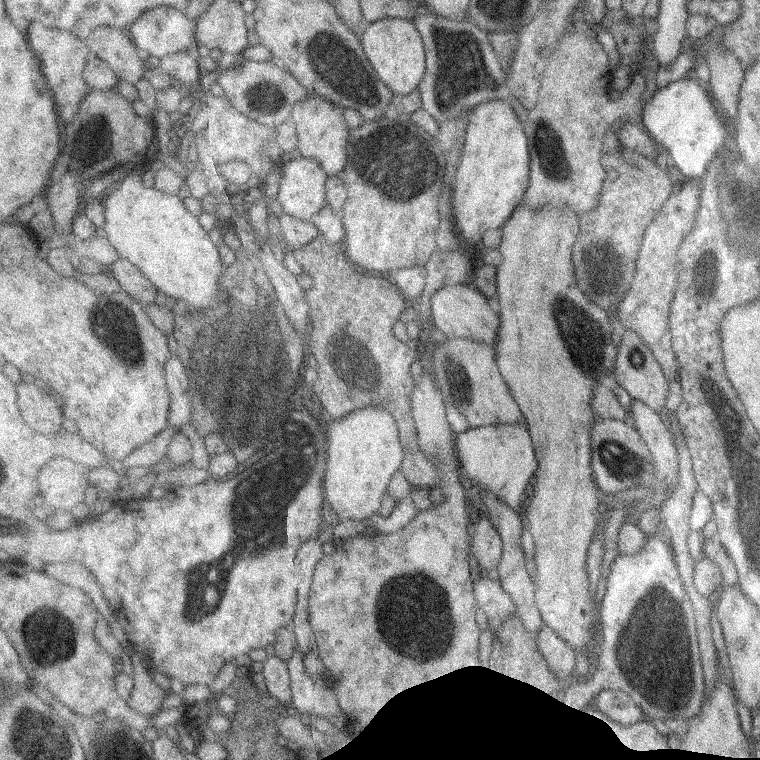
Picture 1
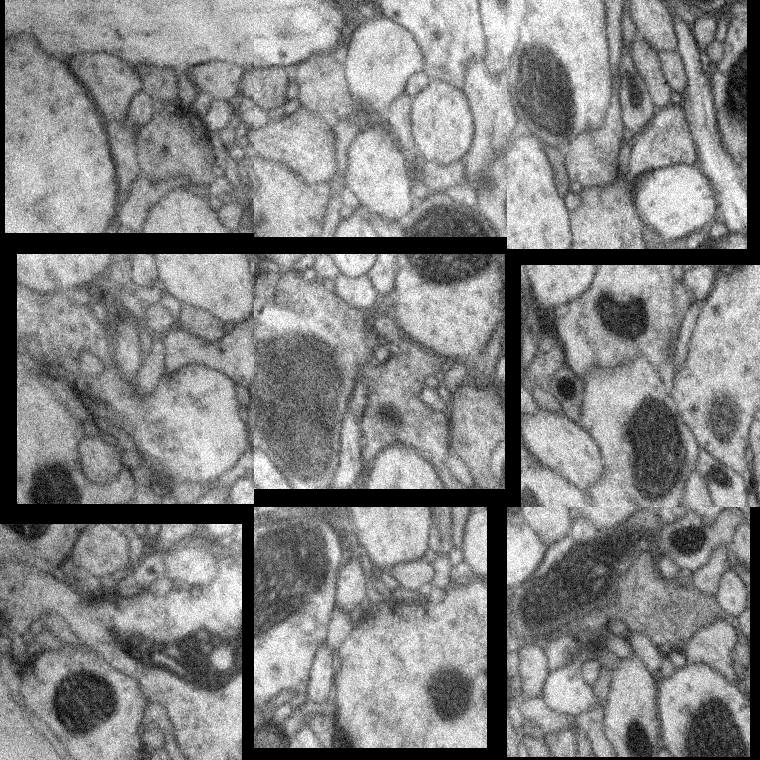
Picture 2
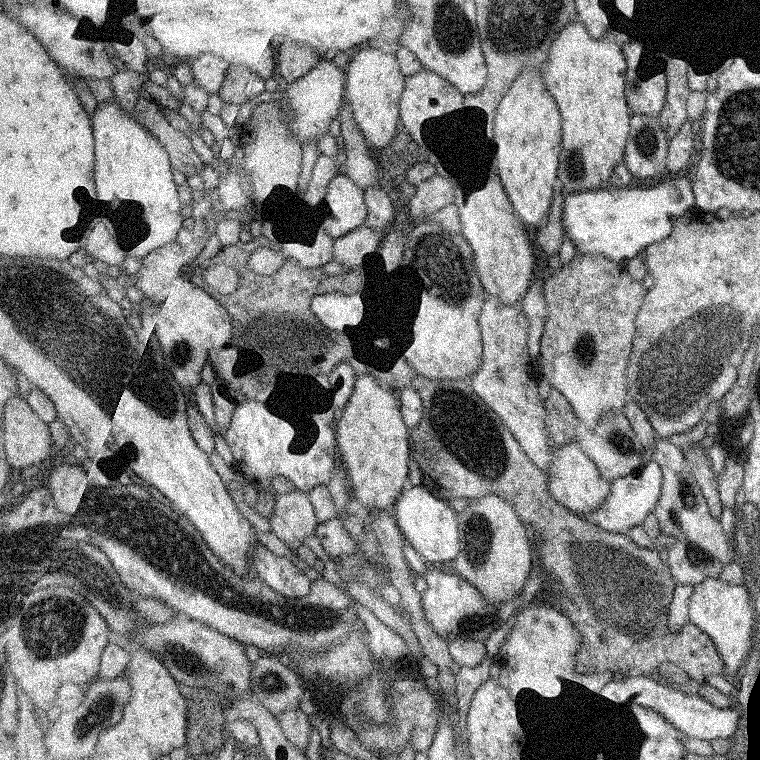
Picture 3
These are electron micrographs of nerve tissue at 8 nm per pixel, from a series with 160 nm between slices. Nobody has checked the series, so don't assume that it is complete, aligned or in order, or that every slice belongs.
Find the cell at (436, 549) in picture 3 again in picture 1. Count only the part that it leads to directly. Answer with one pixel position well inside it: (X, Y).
(501, 460)

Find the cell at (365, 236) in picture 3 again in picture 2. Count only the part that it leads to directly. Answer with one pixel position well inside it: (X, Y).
(360, 293)

